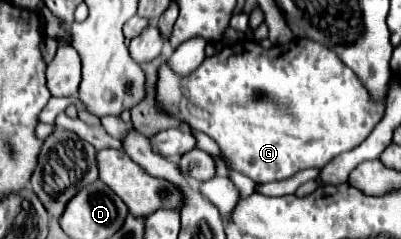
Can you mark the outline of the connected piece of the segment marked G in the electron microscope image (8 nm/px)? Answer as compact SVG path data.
M243 39L243 41L237 41L237 43L231 43L231 45L225 45L217 55L213 57L207 57L189 77L177 77L169 65L163 65L159 69L159 81L157 81L157 99L159 103L167 109L167 113L179 117L181 121L185 121L187 125L191 125L193 129L209 135L221 149L221 155L223 155L223 161L227 165L227 169L233 169L233 171L239 171L243 175L247 175L249 179L253 179L255 183L271 183L271 181L281 181L281 179L287 179L291 177L293 173L301 171L301 169L307 169L307 167L325 167L335 155L343 153L343 151L351 151L355 149L355 145L361 145L365 141L365 137L371 133L373 125L381 119L381 113L383 113L383 107L385 103L381 105L373 105L373 101L369 101L369 93L365 93L363 85L357 81L355 73L341 63L341 59L331 51L327 49L325 45L317 43L317 41L309 41L309 39L293 39L291 43L287 45L279 45L279 47L271 47L271 49L263 49L257 41L249 41L249 39Z

